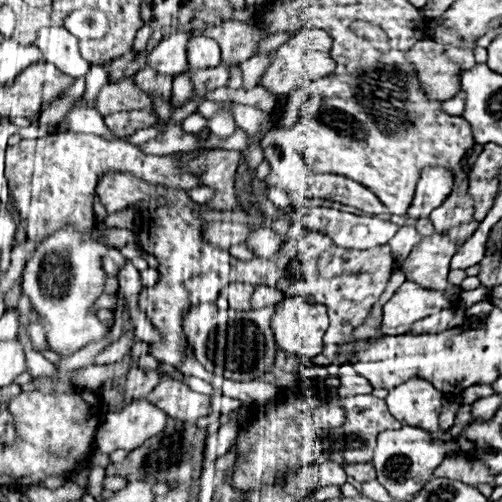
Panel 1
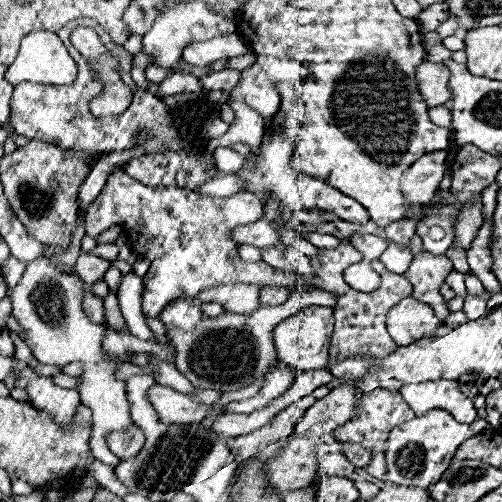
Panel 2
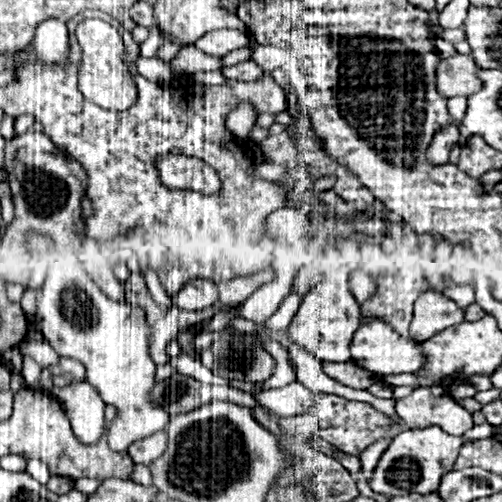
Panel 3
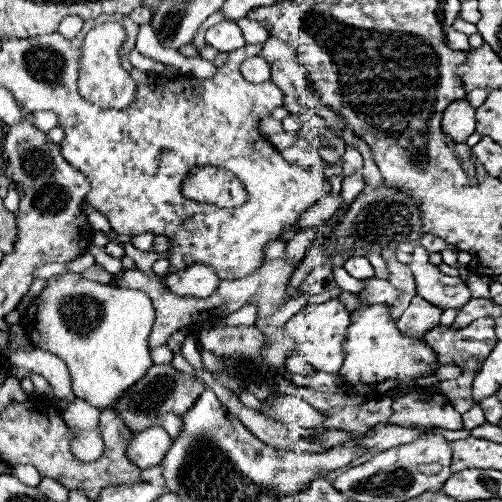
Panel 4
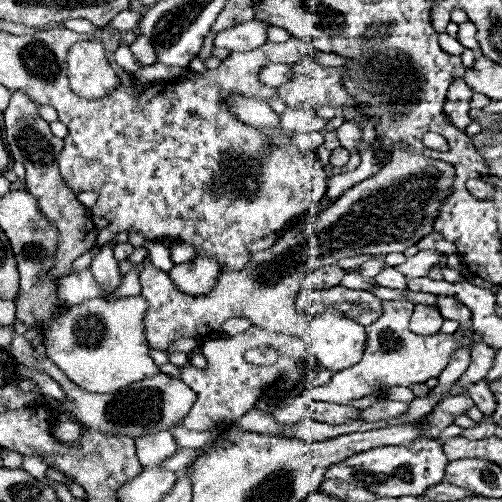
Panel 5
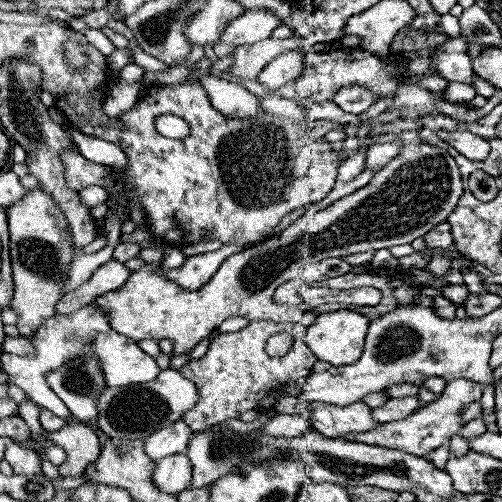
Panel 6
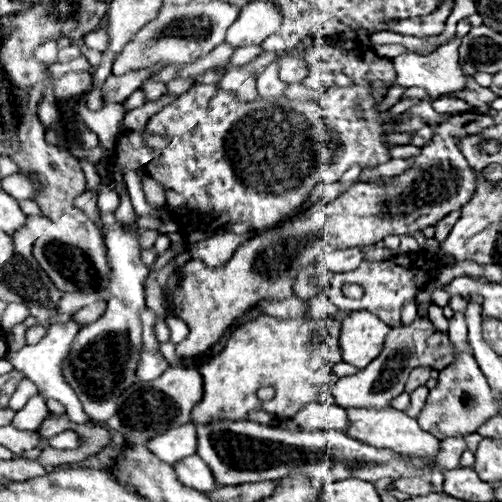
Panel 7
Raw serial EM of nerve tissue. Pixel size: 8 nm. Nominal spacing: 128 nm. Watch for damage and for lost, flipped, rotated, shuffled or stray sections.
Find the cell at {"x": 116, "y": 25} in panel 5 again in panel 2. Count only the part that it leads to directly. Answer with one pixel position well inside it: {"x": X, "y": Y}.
{"x": 140, "y": 17}

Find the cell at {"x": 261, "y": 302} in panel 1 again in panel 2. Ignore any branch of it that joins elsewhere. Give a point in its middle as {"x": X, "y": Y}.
{"x": 269, "y": 296}

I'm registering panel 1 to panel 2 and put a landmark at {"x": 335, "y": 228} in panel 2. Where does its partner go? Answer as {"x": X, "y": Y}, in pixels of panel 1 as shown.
{"x": 339, "y": 213}

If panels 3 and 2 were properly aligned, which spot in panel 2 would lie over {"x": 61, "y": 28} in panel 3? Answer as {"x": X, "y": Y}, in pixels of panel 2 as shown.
{"x": 55, "y": 36}

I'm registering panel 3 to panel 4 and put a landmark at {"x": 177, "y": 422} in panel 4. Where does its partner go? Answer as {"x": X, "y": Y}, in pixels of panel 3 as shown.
{"x": 182, "y": 422}

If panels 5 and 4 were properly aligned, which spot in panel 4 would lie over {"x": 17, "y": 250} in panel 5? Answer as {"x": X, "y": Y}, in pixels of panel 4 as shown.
{"x": 12, "y": 251}

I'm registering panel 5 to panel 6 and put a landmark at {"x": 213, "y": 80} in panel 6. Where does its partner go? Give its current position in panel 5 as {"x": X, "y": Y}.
{"x": 215, "y": 82}

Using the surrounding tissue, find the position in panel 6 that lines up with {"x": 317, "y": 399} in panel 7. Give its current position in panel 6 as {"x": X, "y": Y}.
{"x": 294, "y": 398}

